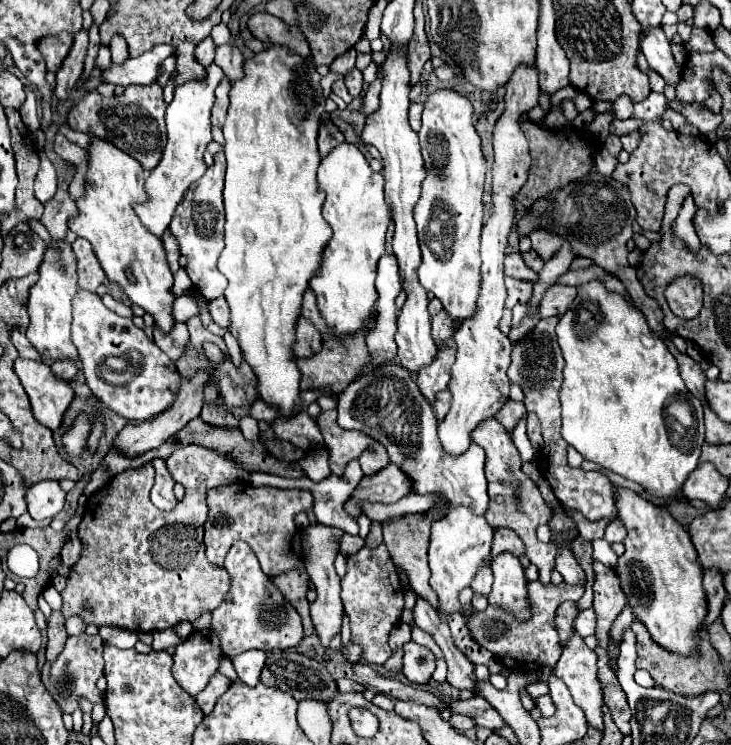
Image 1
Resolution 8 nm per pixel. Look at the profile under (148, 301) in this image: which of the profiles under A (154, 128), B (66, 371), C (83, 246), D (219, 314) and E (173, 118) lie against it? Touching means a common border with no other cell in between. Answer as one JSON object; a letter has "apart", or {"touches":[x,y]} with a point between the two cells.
{"A":{"touches":[122,150]},"B":"apart","C":{"touches":[94,254]},"D":"apart","E":{"touches":[144,202]}}

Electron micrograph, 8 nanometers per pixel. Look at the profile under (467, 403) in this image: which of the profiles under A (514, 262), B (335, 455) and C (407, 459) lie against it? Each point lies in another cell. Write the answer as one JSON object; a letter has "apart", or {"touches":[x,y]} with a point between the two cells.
{"A":{"touches":[503,264]},"B":"apart","C":{"touches":[444,449]}}

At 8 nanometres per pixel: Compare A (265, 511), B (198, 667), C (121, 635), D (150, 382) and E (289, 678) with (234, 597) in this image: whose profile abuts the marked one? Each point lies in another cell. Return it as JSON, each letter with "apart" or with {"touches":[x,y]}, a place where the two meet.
{"A":{"touches":[254,554]},"B":{"touches":[218,640]},"C":"apart","D":"apart","E":{"touches":[280,650]}}

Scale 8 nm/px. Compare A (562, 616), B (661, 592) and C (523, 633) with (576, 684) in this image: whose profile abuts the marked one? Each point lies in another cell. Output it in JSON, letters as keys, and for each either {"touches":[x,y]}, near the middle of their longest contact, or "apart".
{"A":{"touches":[568,640]},"B":"apart","C":{"touches":[557,660]}}

